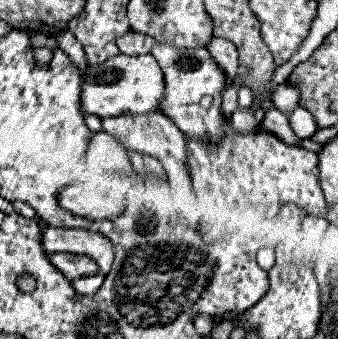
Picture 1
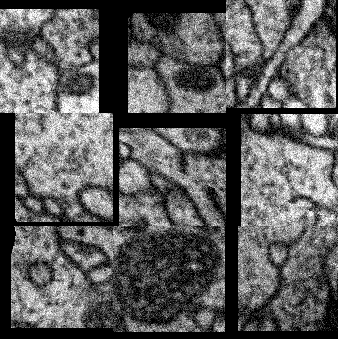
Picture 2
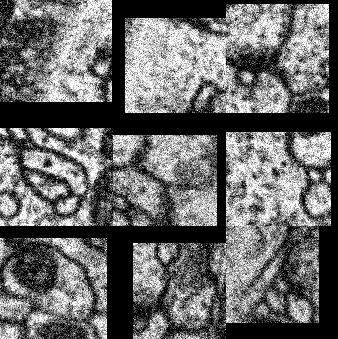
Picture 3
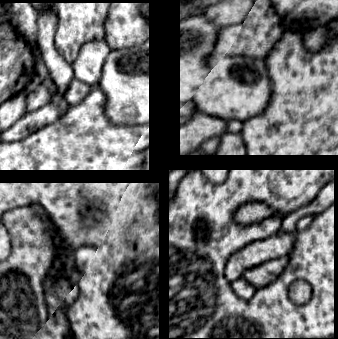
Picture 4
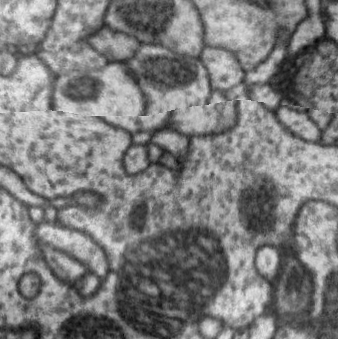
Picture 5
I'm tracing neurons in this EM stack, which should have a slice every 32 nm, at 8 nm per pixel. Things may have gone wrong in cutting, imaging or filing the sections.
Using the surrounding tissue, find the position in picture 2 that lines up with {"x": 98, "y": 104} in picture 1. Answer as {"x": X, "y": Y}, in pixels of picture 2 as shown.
{"x": 77, "y": 111}

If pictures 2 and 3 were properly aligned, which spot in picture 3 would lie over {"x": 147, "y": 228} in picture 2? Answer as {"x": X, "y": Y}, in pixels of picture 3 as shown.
{"x": 13, "y": 16}

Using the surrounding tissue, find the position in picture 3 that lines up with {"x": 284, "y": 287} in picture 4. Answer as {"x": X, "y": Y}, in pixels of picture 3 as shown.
{"x": 23, "y": 199}

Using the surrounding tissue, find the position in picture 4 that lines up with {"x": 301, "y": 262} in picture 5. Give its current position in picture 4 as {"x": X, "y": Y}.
{"x": 52, "y": 265}

